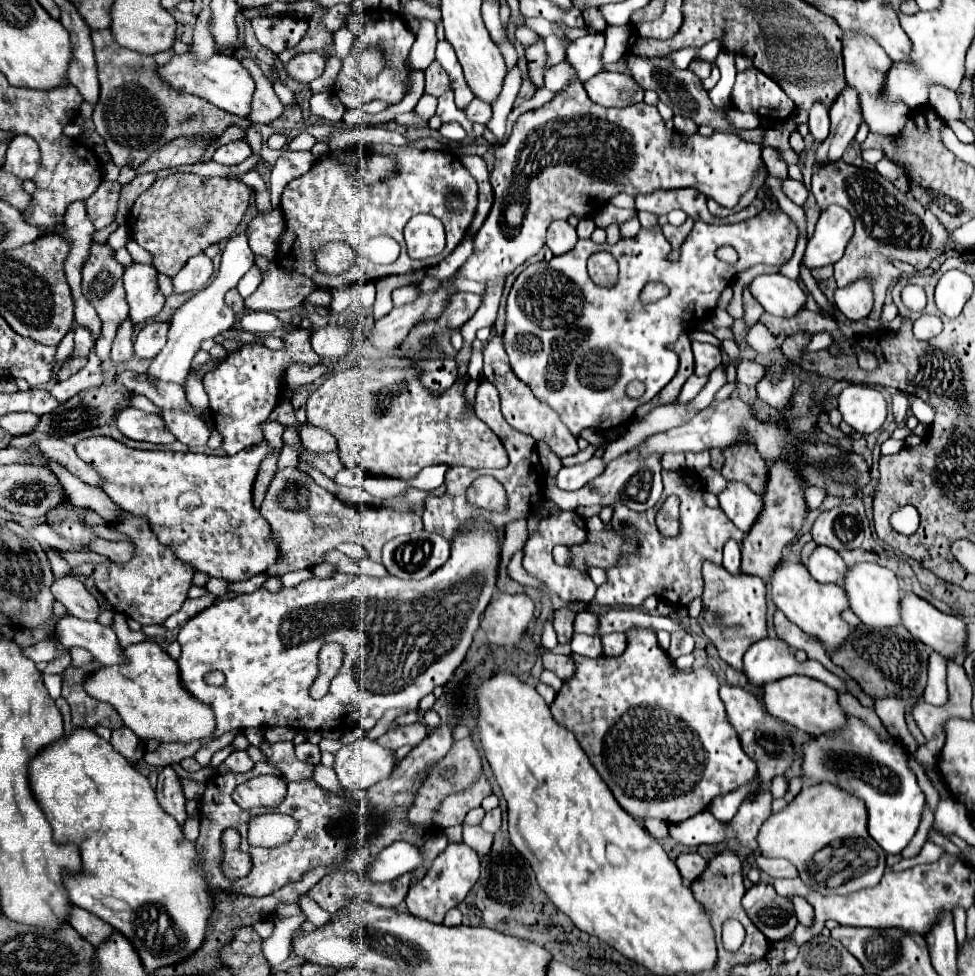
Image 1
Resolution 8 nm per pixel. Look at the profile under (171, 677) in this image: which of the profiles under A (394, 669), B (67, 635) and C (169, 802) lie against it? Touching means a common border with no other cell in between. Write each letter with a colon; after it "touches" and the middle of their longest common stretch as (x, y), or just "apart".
A: touches (196, 698)
B: touches (116, 664)
C: apart

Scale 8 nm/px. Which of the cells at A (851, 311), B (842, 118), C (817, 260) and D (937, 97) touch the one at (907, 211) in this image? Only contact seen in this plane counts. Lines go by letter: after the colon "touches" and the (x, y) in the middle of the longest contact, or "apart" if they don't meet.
A: touches (872, 289)
B: touches (828, 164)
C: touches (853, 226)
D: apart

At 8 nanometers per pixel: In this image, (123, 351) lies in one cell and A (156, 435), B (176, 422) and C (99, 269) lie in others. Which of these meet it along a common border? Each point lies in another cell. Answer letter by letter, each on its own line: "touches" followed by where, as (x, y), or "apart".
A: apart
B: apart
C: touches (114, 337)

